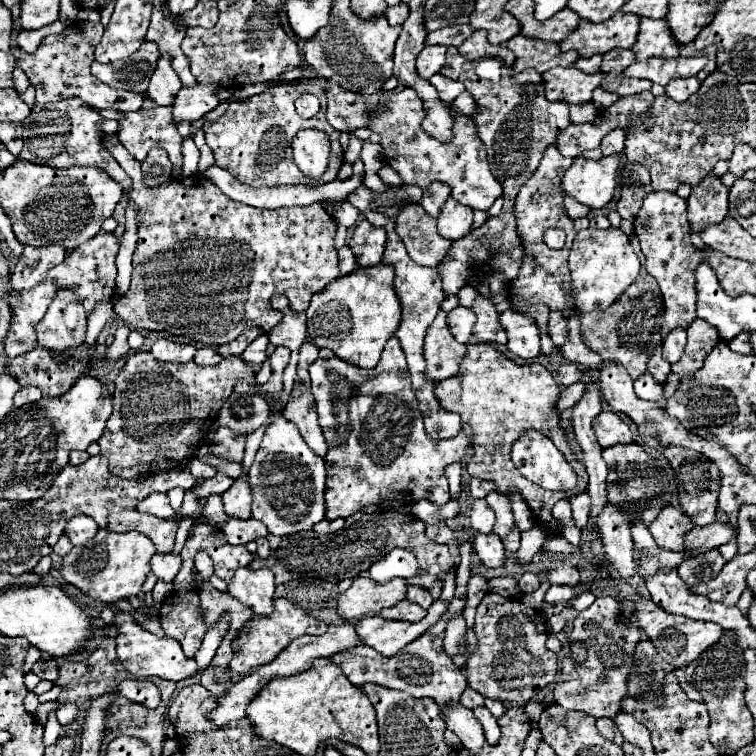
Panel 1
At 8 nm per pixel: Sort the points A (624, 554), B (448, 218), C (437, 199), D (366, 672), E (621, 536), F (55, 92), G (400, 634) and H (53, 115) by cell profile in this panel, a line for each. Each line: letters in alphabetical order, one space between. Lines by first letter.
A E
B
C
D
F
G
H

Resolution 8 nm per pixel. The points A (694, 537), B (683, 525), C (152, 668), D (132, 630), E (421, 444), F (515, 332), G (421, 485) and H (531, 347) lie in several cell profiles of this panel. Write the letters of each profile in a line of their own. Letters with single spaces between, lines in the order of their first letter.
A
B
C D
E G
F H

